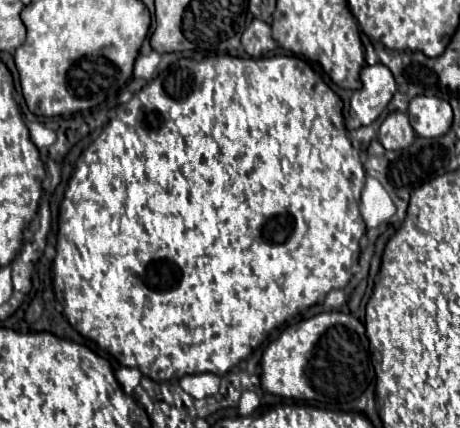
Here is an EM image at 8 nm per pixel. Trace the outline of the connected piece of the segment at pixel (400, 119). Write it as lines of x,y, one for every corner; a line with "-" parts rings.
389,113
387,119
381,123
379,141
385,149
407,149
415,141
415,131
409,125
405,113

